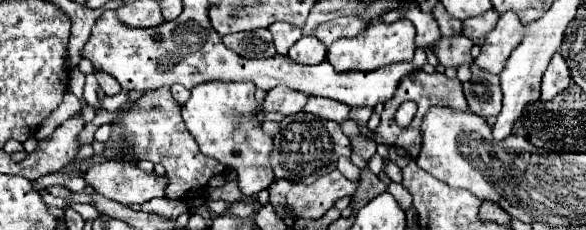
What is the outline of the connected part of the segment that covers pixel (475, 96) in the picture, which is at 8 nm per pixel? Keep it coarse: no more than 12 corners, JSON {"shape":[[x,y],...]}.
{"shape":[[465,81],[469,109],[483,119],[501,111],[501,89]]}

